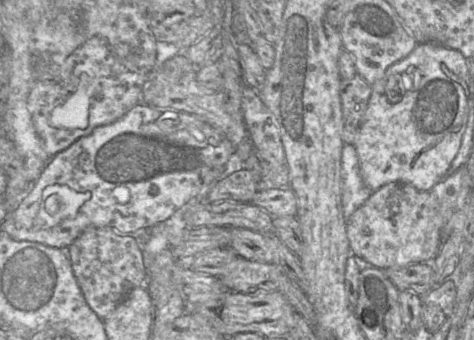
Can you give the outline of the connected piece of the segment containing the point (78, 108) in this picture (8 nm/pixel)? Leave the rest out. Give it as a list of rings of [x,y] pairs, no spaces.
[[[79,83],[75,92],[51,113],[51,121],[58,128],[84,128],[88,125],[89,98]]]

